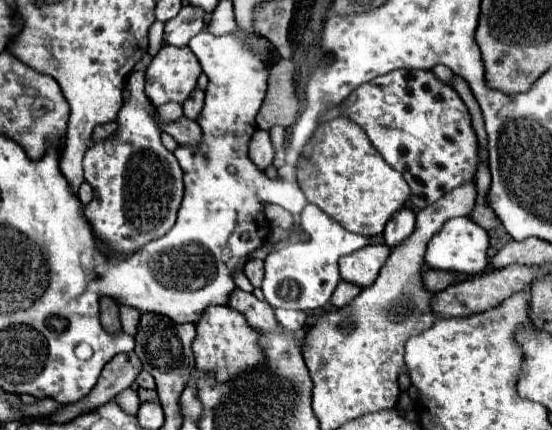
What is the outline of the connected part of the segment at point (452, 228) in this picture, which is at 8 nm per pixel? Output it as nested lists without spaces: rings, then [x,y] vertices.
[[[467,216],[451,218],[429,240],[429,246],[425,252],[425,264],[427,268],[435,268],[435,270],[451,270],[451,272],[465,274],[465,276],[477,276],[485,270],[487,248],[489,248],[489,234],[479,224],[475,224]]]

